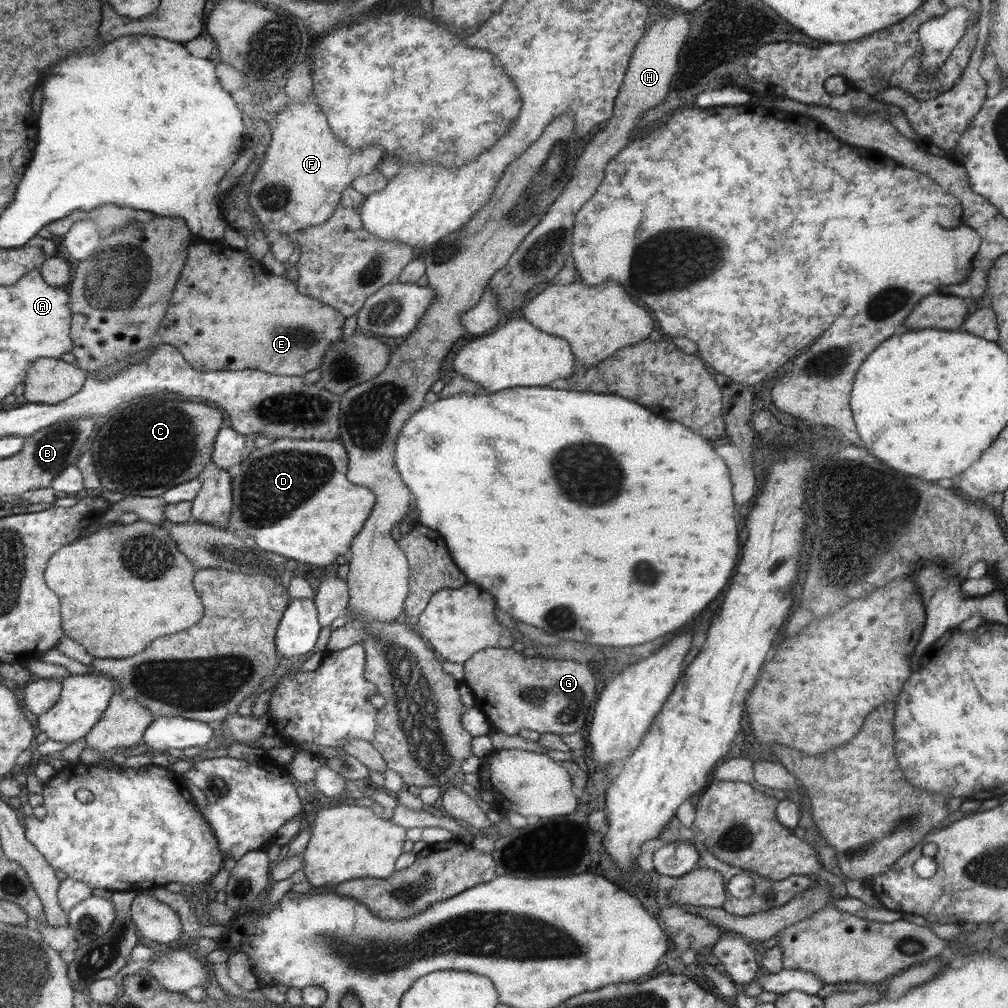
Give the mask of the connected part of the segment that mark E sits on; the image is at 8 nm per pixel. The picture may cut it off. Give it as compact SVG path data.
M210 241L192 242L188 247L190 256L187 257L187 265L183 267L183 275L176 284L174 293L171 298L171 304L168 305L167 316L164 317L162 324L160 324L160 339L161 343L175 346L183 353L184 358L197 371L217 371L217 370L263 370L270 374L277 375L292 375L293 377L303 377L305 373L319 368L324 360L324 355L328 347L332 343L336 343L342 339L342 328L344 328L344 315L337 311L332 305L322 302L315 298L310 298L304 295L298 289L298 283L294 280L286 279L285 276L275 276L270 274L261 261L258 261L246 251L233 249L226 242Z

